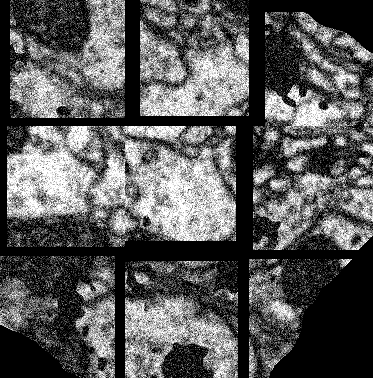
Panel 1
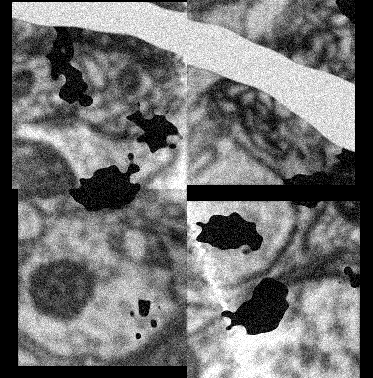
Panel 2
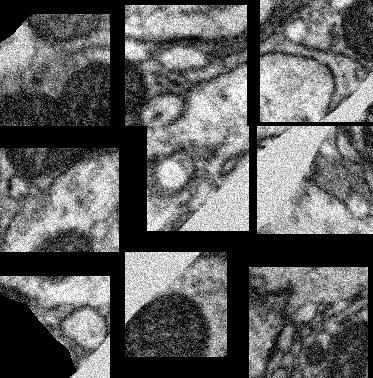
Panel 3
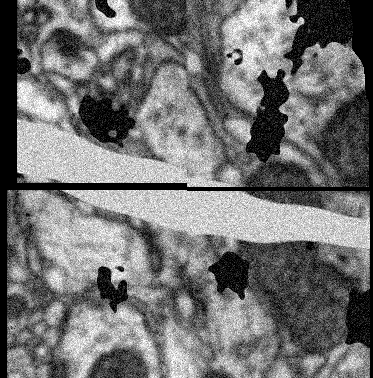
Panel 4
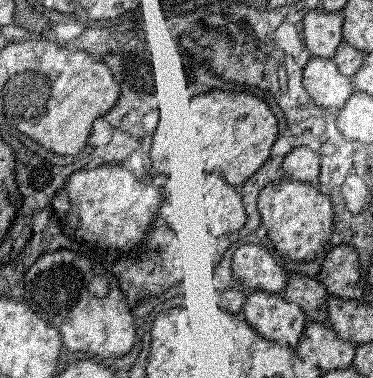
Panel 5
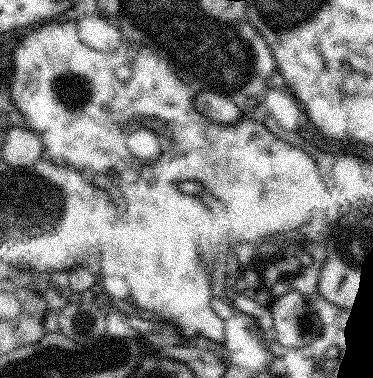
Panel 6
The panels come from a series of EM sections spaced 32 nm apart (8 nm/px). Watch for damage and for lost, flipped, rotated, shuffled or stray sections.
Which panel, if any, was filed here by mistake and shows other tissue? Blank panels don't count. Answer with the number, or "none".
5

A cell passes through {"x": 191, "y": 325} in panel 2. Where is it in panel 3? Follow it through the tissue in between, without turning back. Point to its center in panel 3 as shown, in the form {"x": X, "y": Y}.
{"x": 159, "y": 111}

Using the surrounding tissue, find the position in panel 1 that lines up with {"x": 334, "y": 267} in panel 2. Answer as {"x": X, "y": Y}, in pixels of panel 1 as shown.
{"x": 231, "y": 320}

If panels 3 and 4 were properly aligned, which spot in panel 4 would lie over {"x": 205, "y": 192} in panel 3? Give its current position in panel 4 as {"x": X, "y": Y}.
{"x": 156, "y": 295}

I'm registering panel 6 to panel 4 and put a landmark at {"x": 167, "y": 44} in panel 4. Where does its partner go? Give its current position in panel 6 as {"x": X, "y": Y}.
{"x": 326, "y": 219}

